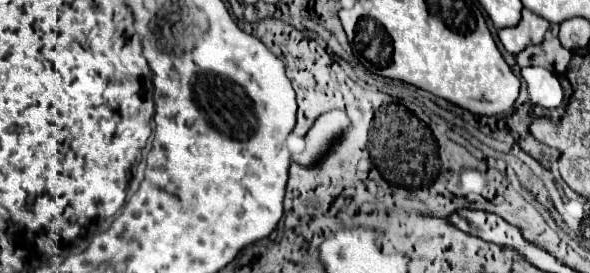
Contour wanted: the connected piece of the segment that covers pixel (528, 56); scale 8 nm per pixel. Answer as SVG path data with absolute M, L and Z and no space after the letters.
M547 32L545 40L537 46L527 46L525 50L521 50L515 56L517 64L523 66L543 66L555 74L563 74L569 60L571 60L571 52L565 50L559 42L559 38L555 38L553 34Z

